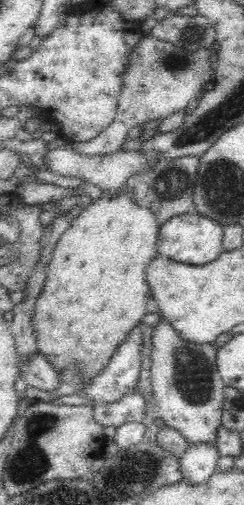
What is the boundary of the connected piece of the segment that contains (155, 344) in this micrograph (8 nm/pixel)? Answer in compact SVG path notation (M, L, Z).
M162 319L151 333L151 385L153 385L153 397L158 406L159 417L165 421L165 425L179 430L187 439L187 444L198 442L209 443L216 446L217 430L223 426L223 402L226 385L218 372L216 362L217 348L212 344L197 344L181 339L181 335L175 331L173 325Z

